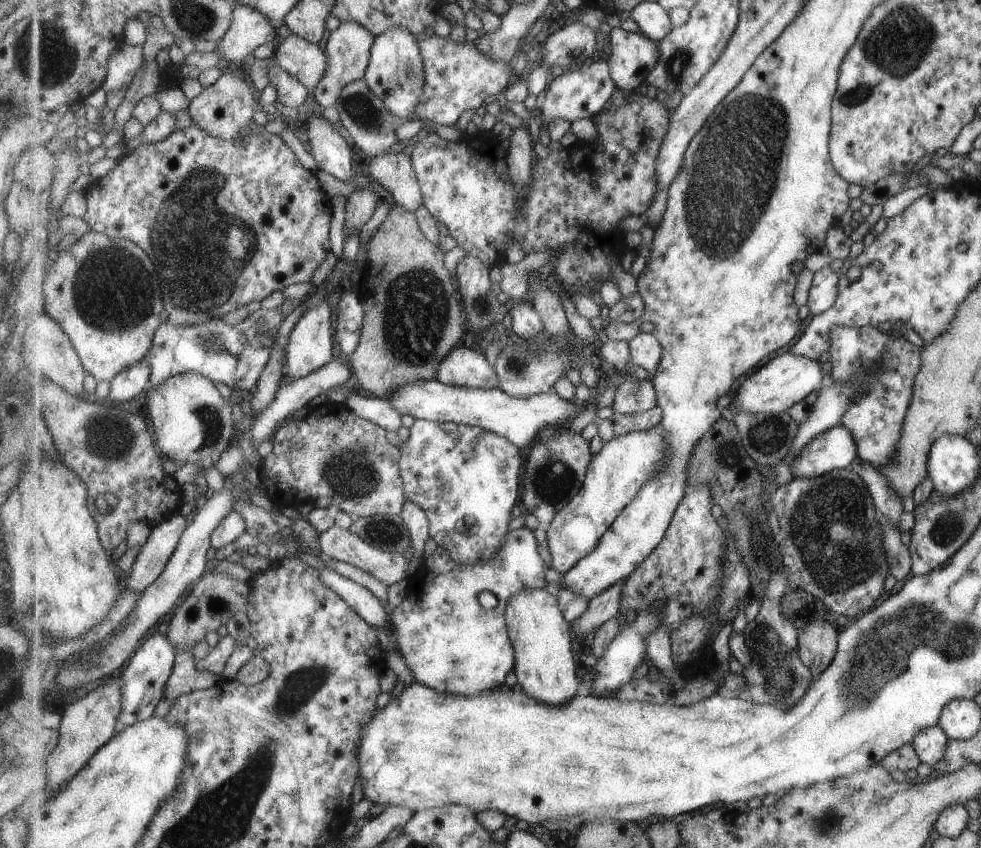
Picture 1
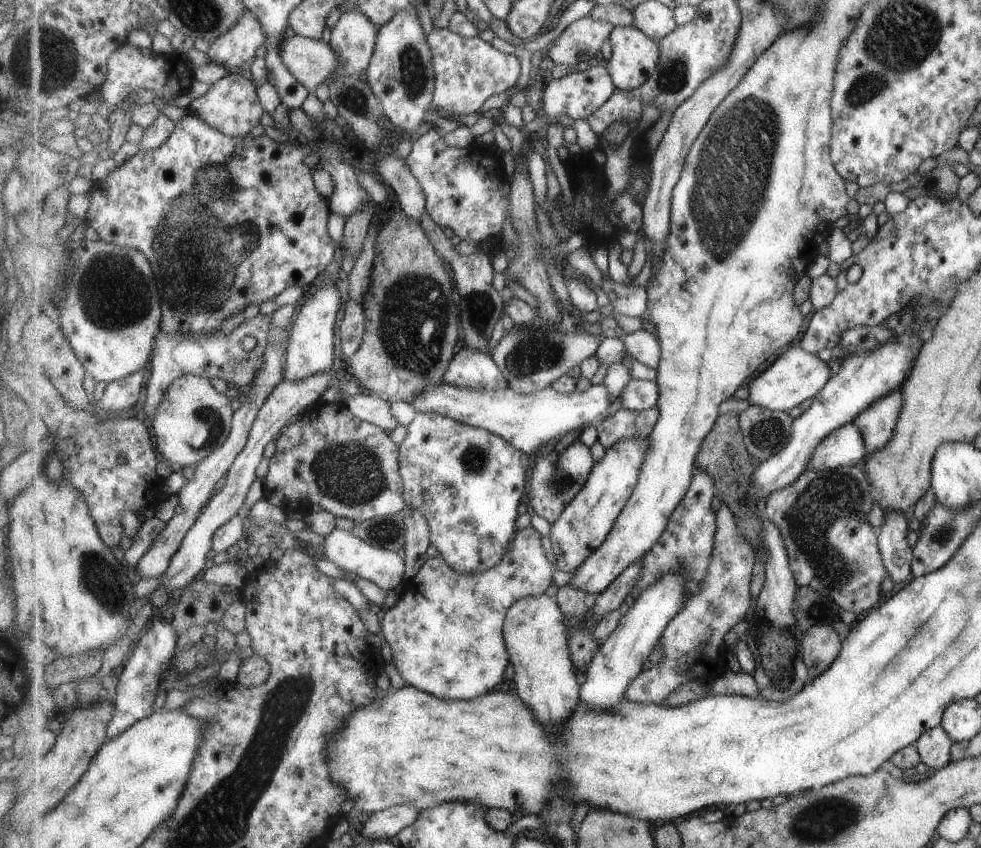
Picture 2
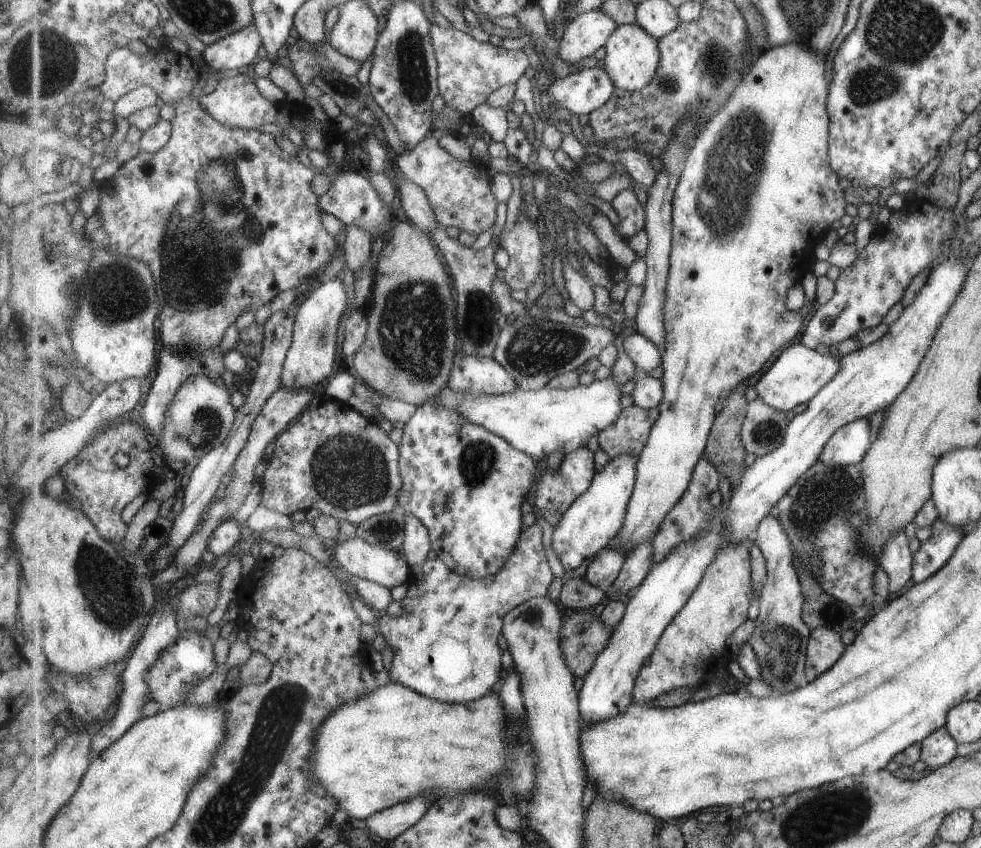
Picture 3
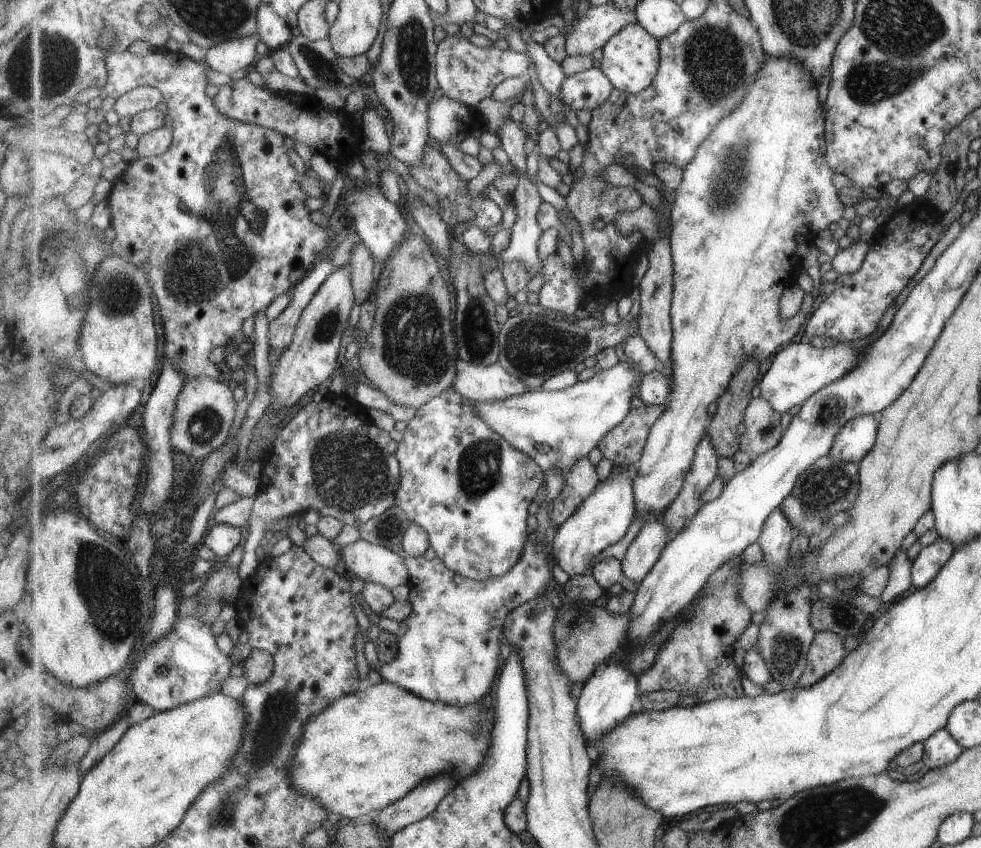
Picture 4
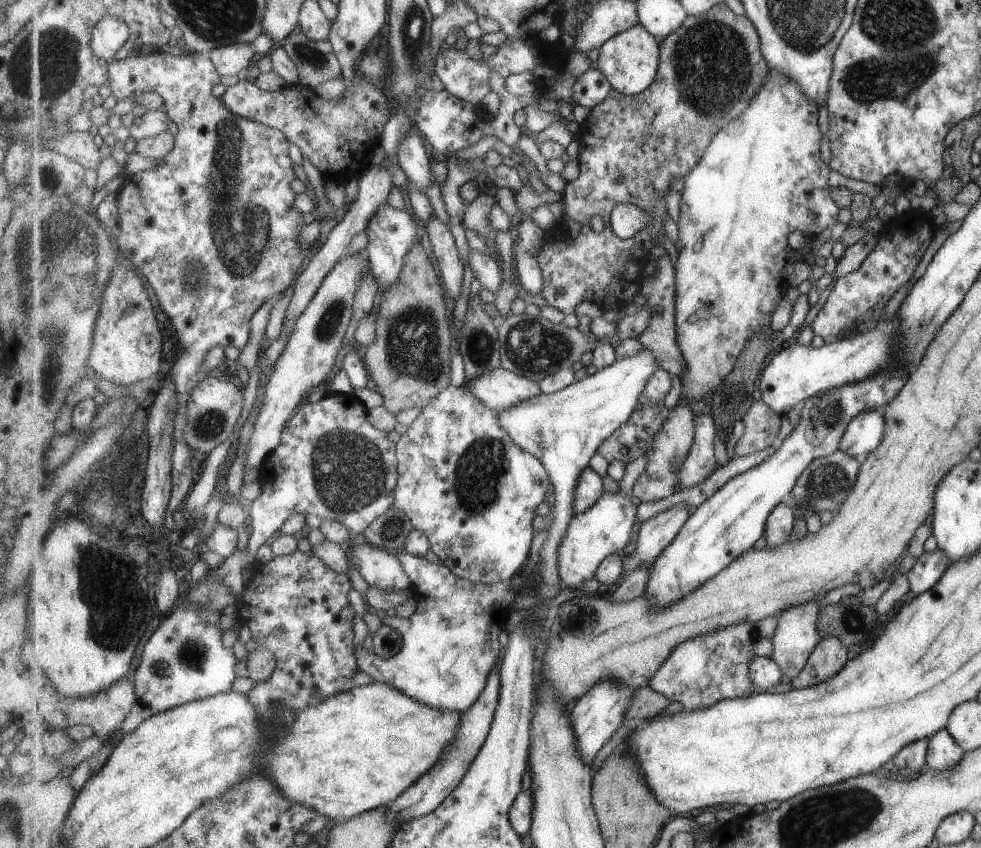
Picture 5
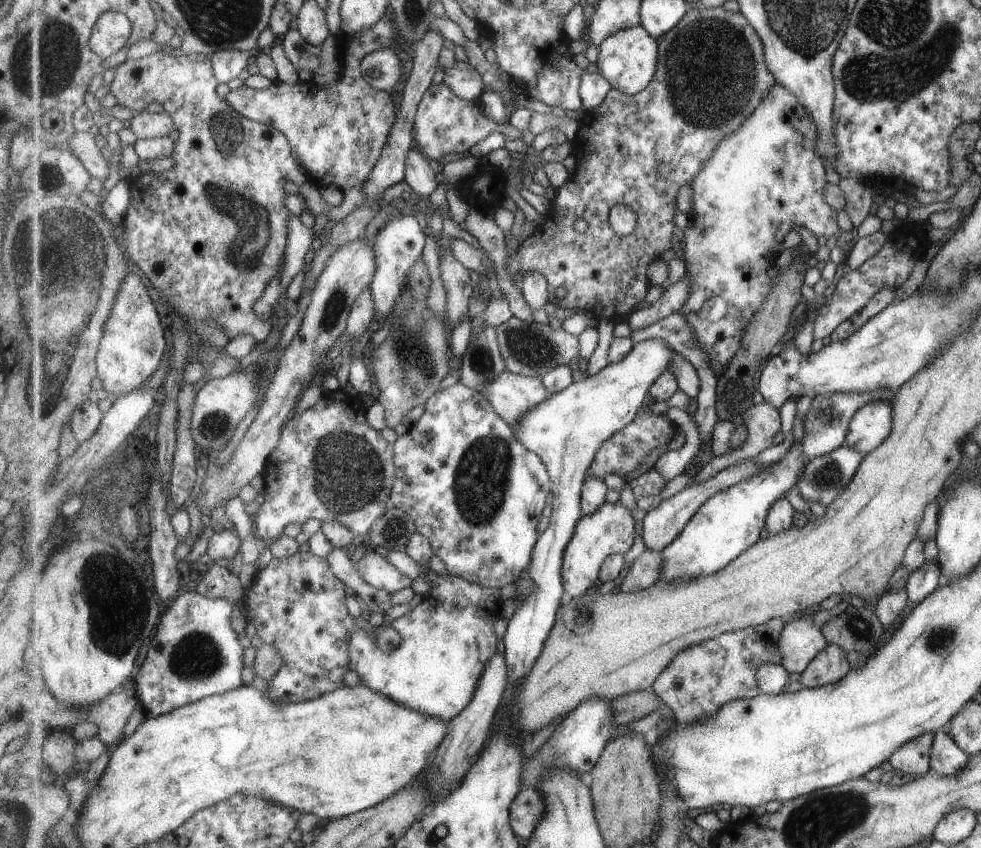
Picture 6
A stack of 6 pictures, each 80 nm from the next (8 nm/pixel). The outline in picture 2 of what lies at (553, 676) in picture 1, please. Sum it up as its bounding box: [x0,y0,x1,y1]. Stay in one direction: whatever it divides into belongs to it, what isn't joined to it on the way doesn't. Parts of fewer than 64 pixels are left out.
[504,595,580,731]

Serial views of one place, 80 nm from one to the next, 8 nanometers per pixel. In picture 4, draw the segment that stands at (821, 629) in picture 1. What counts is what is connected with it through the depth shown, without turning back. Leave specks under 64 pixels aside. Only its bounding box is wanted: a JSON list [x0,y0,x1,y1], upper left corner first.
[797,631,846,687]

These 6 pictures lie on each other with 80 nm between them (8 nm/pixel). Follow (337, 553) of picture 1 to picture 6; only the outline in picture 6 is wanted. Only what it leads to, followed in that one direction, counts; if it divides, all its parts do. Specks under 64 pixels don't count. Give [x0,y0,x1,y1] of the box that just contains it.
[356,546,414,595]

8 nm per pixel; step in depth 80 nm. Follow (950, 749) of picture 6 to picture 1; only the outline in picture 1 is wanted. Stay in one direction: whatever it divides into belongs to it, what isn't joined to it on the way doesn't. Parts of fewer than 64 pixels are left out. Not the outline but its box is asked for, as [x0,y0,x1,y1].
[911,725,949,766]

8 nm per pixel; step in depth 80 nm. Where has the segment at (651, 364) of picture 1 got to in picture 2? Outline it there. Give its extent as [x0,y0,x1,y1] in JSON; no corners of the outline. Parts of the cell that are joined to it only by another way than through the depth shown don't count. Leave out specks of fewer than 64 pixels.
[620,329,662,368]

